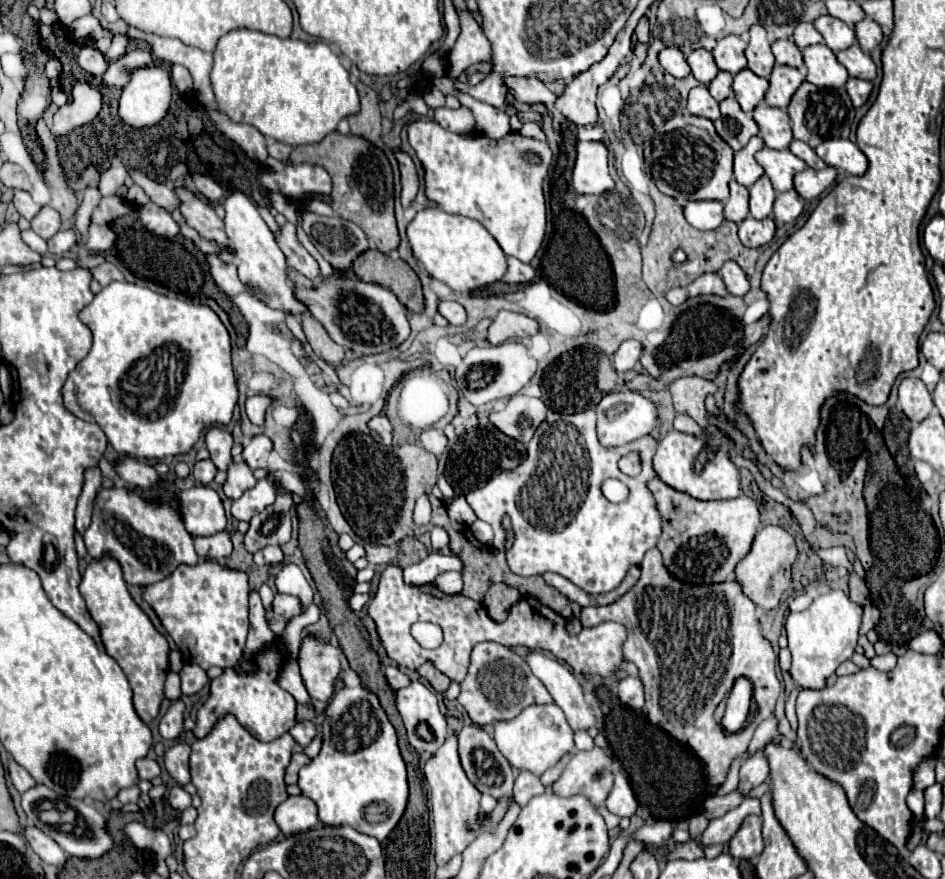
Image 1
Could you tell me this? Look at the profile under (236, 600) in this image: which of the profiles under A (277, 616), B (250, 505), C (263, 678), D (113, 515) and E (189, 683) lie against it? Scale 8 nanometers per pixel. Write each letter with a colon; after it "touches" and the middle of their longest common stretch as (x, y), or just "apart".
A: apart
B: apart
C: touches (233, 665)
D: touches (171, 572)
E: touches (196, 664)

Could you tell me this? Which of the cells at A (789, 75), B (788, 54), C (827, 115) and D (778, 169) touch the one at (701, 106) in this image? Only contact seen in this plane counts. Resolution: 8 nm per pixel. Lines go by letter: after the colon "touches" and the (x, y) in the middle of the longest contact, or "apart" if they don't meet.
A: apart
B: apart
C: apart
D: apart

